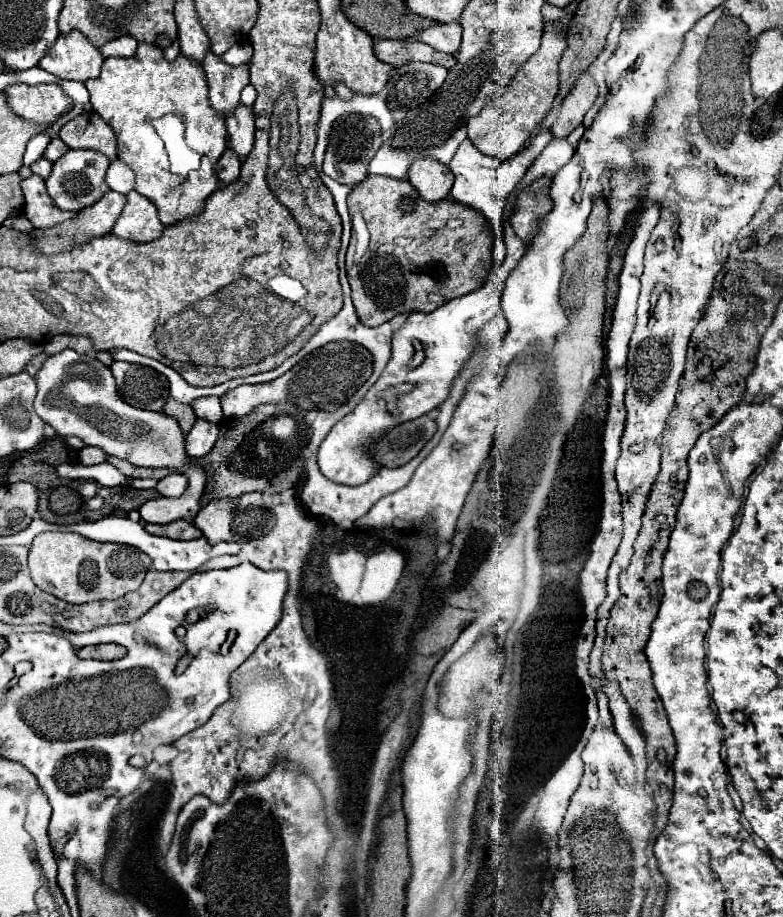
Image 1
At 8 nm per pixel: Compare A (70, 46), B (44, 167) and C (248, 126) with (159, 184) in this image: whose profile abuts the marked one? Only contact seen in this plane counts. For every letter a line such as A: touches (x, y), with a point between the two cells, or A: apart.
A: touches (98, 74)
B: apart
C: touches (226, 132)

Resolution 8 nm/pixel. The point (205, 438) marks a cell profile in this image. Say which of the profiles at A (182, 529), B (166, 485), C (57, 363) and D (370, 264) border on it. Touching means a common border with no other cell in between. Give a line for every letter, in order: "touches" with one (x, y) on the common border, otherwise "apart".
A: apart
B: apart
C: touches (185, 449)
D: apart

